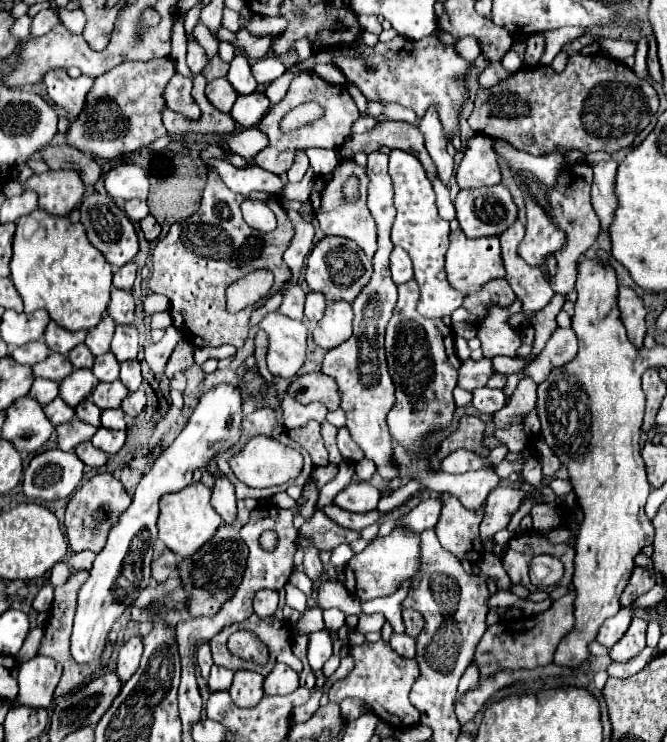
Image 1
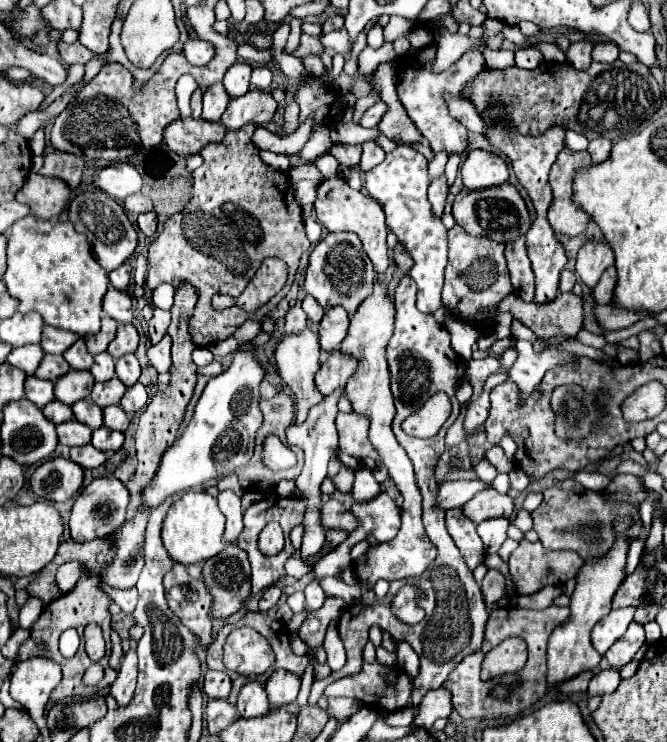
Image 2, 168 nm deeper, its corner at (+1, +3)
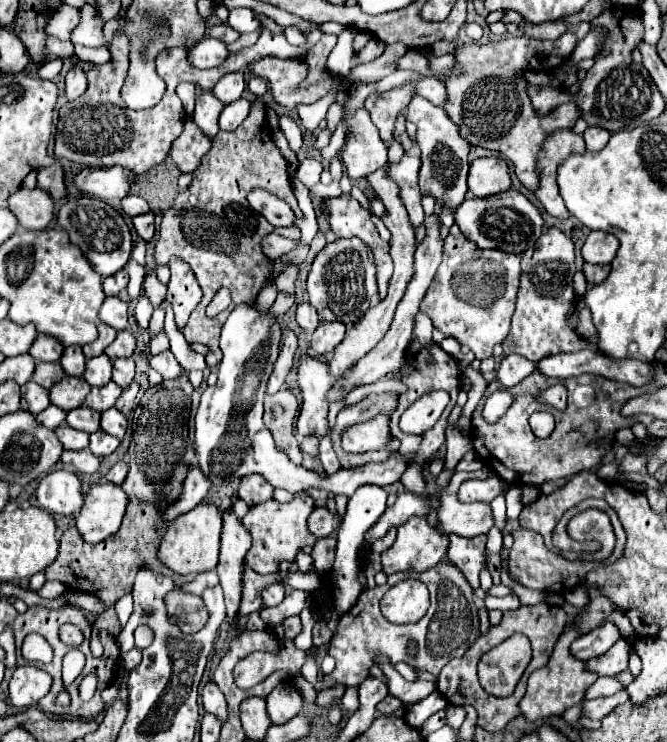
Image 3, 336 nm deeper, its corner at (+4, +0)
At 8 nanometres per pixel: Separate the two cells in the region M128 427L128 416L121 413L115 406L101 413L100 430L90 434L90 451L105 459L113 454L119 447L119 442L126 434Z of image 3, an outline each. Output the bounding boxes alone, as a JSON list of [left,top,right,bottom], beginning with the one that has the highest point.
[[100,406,128,439],[90,430,120,459]]

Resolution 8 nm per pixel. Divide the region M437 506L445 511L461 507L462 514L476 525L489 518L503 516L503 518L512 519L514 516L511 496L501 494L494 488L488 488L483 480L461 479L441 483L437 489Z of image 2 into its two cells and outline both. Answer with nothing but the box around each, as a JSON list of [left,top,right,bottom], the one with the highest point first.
[[437,479,487,511],[461,488,514,525]]

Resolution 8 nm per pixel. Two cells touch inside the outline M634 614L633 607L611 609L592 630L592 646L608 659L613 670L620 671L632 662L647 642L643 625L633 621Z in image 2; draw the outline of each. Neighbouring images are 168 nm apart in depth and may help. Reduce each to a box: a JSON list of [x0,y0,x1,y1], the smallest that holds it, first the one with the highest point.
[[591,607,635,655],[604,621,647,671]]

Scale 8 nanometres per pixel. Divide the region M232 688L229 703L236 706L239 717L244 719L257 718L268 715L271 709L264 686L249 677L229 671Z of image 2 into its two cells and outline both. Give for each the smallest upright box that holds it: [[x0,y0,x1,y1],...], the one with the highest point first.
[[227,671,250,706],[236,679,271,719]]

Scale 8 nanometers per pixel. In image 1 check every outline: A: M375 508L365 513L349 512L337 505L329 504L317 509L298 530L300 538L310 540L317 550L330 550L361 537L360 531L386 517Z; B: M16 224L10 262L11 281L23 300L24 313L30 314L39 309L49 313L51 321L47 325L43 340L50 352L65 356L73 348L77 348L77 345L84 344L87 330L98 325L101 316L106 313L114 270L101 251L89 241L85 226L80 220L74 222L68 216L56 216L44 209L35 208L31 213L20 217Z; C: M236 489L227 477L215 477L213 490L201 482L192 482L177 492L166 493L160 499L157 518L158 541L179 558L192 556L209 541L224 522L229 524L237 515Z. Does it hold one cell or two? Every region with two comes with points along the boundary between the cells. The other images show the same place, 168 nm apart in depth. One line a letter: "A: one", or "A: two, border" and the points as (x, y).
A: two, border (322, 509), (324, 514), (336, 524), (359, 532)
B: two, border (51, 320), (55, 320), (62, 327), (70, 331), (76, 331), (81, 328), (86, 330)
C: two, border (212, 490), (209, 498), (210, 504), (224, 521)

